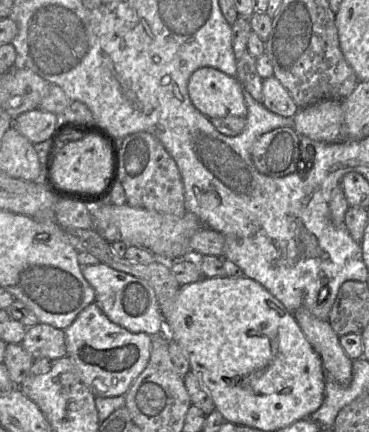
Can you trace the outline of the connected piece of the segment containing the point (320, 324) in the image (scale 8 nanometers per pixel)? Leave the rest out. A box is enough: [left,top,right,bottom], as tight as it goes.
[292,307,352,386]

